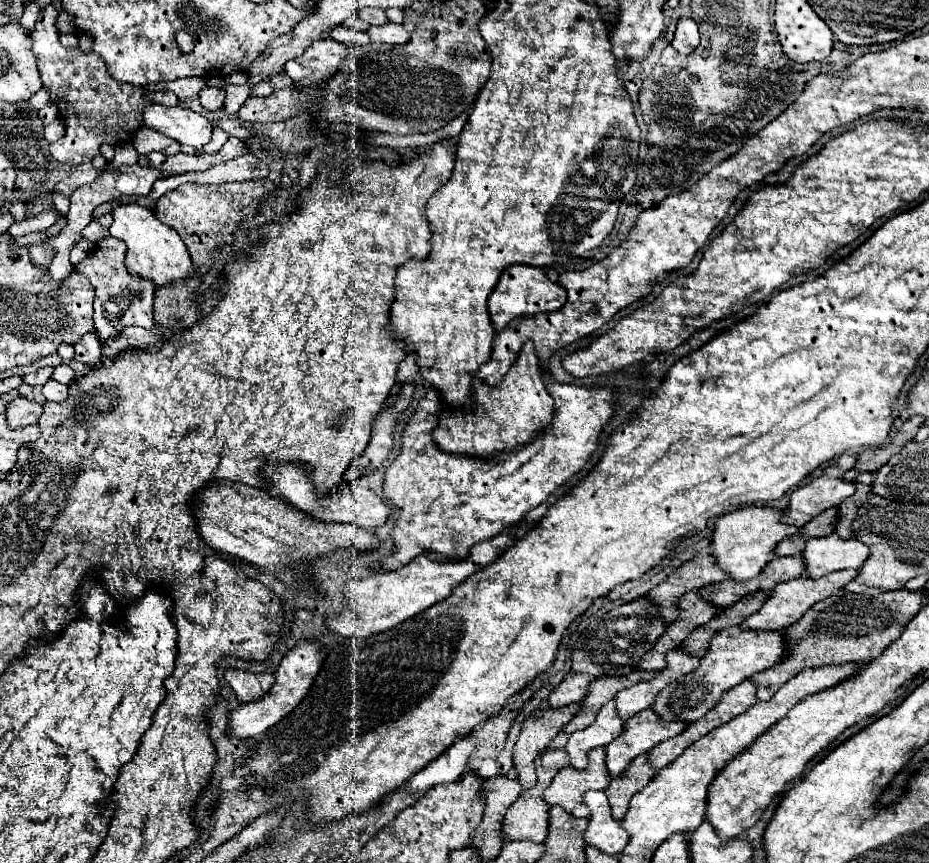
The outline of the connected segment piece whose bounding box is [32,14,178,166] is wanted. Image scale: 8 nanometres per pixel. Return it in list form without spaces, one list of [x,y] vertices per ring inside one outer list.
[[[40,14],[32,34],[34,54],[38,56],[38,70],[44,88],[50,92],[50,104],[58,108],[58,118],[64,120],[64,136],[50,144],[50,154],[54,160],[78,166],[92,162],[102,144],[128,142],[136,136],[142,124],[142,108],[148,104],[176,106],[178,96],[174,92],[150,92],[138,86],[122,84],[106,72],[106,64],[94,56],[94,52],[84,54],[80,48],[64,48],[52,26],[52,14]]]

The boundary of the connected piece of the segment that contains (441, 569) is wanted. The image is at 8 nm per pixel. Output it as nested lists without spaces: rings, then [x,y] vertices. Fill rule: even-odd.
[[[486,540],[470,548],[470,556],[458,562],[434,562],[424,552],[422,556],[416,556],[410,564],[394,572],[378,572],[364,580],[350,582],[346,612],[340,616],[330,616],[326,624],[332,632],[338,632],[342,636],[352,636],[352,638],[368,638],[384,630],[390,630],[396,624],[448,598],[458,584],[462,584],[468,576],[472,576],[474,572],[494,562],[498,554],[500,552],[498,552],[498,546],[494,546],[494,540]]]

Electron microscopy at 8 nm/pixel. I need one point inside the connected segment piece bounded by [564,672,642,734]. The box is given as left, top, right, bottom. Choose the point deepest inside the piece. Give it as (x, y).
(605, 688)

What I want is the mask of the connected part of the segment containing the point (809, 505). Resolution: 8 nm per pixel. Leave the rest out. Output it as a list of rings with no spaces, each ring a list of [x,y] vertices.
[[[824,474],[790,494],[790,506],[782,520],[802,528],[814,516],[838,506],[842,500],[852,496],[854,490],[856,486],[852,482],[844,482],[840,476],[830,478]]]

